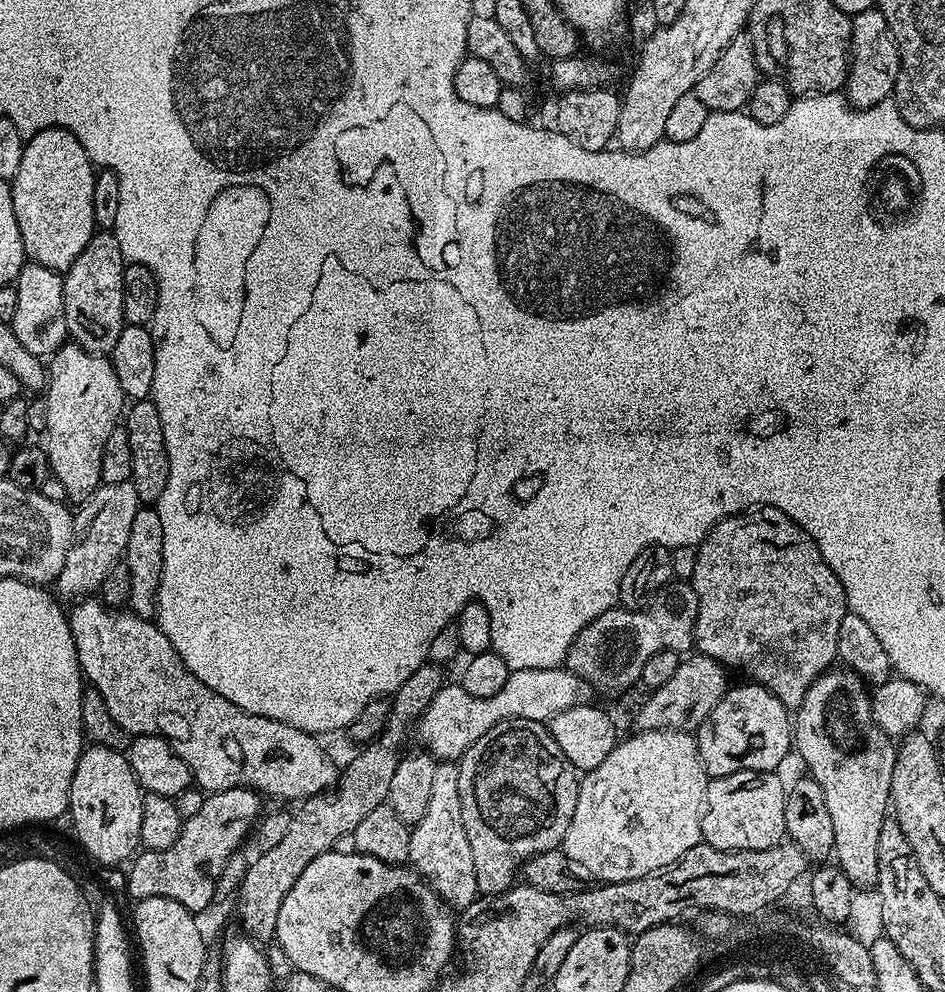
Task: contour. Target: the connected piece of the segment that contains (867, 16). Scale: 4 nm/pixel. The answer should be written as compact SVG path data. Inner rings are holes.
M875 7L852 16L852 46L850 67L846 83L846 100L859 110L869 108L889 99L896 91L896 79L900 73L900 48L888 31L884 15Z

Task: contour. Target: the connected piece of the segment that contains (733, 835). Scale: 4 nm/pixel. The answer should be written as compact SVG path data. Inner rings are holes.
M735 772L729 776L717 776L709 779L708 789L704 795L704 811L700 813L700 835L703 843L714 846L723 852L749 852L750 850L766 850L772 848L775 844L781 843L785 839L784 828L784 799L786 793L786 784L779 780L776 772Z

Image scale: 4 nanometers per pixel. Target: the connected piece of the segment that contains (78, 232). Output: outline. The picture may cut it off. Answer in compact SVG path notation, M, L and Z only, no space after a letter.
M47 128L27 137L18 174L10 182L14 198L14 218L22 230L25 257L31 263L65 273L86 250L86 242L97 231L94 214L96 172L82 142L65 128Z

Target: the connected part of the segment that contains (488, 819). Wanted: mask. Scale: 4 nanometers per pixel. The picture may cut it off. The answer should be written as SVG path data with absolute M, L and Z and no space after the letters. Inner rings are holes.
M507 720L498 722L470 750L466 750L458 761L460 773L458 774L458 798L462 802L462 826L466 826L466 838L470 841L470 854L474 854L474 874L476 875L476 891L480 894L499 894L513 887L518 873L521 871L525 860L529 860L534 854L542 854L551 848L560 848L564 842L564 835L570 826L570 818L574 818L574 806L578 806L578 790L580 789L581 777L578 770L562 754L562 749L558 742L554 742L551 731L541 721L538 720Z

